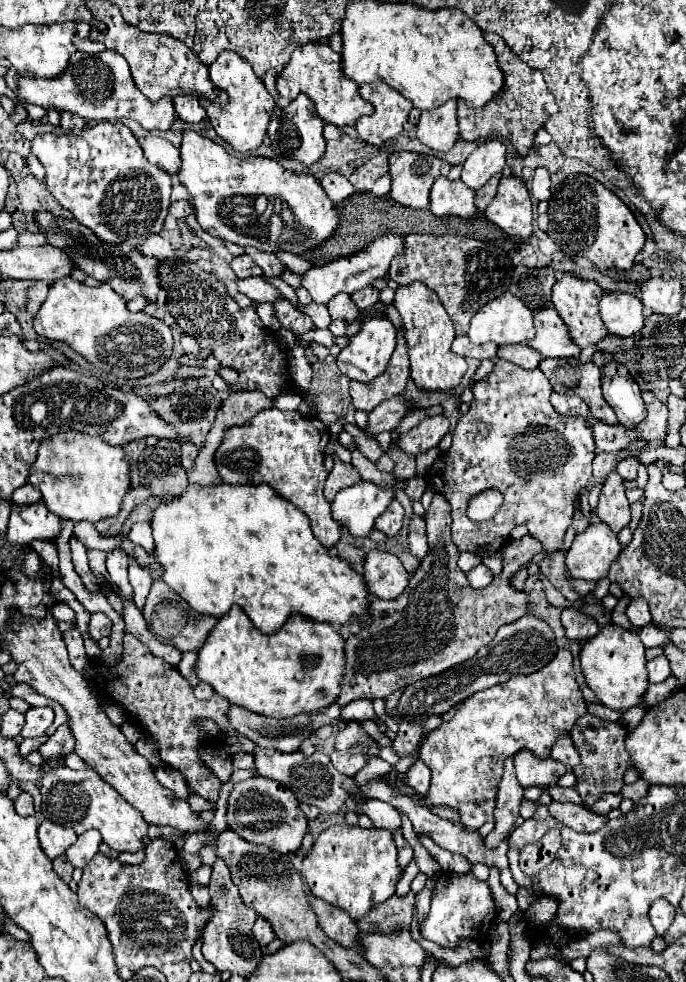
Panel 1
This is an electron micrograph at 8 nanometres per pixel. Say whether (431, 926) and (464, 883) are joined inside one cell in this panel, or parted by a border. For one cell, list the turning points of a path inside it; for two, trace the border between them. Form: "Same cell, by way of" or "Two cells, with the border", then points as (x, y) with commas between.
Same cell, by way of (447, 903)

